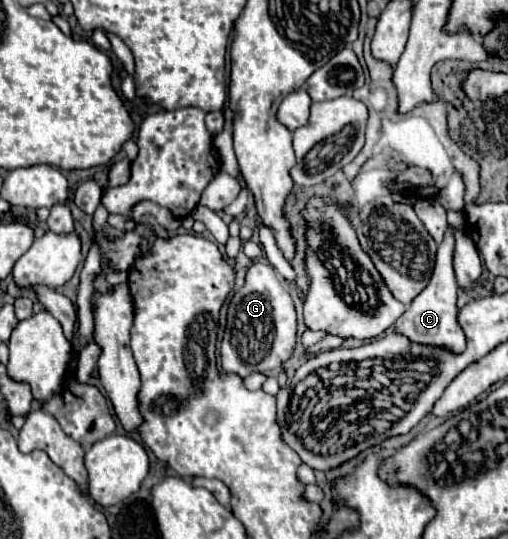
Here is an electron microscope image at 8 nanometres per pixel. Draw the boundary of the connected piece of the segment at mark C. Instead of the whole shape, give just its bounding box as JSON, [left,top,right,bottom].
[395,227,467,355]

